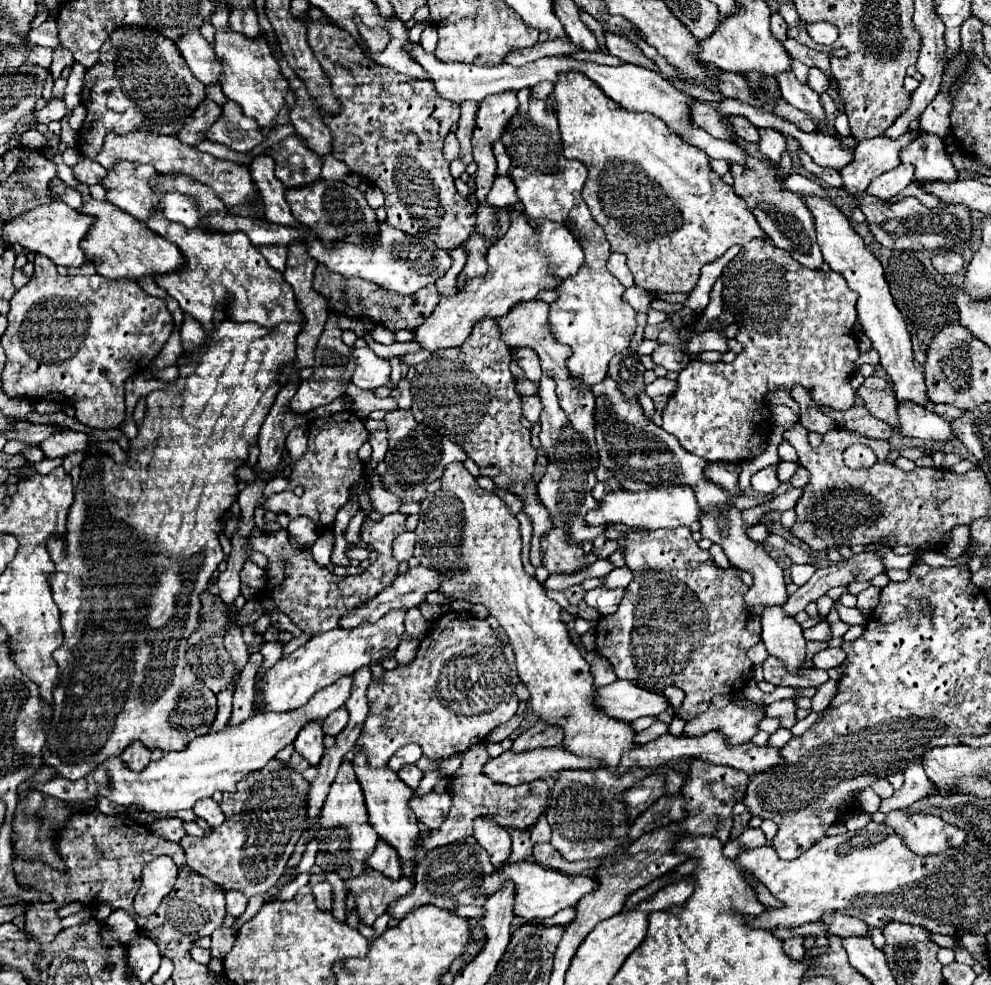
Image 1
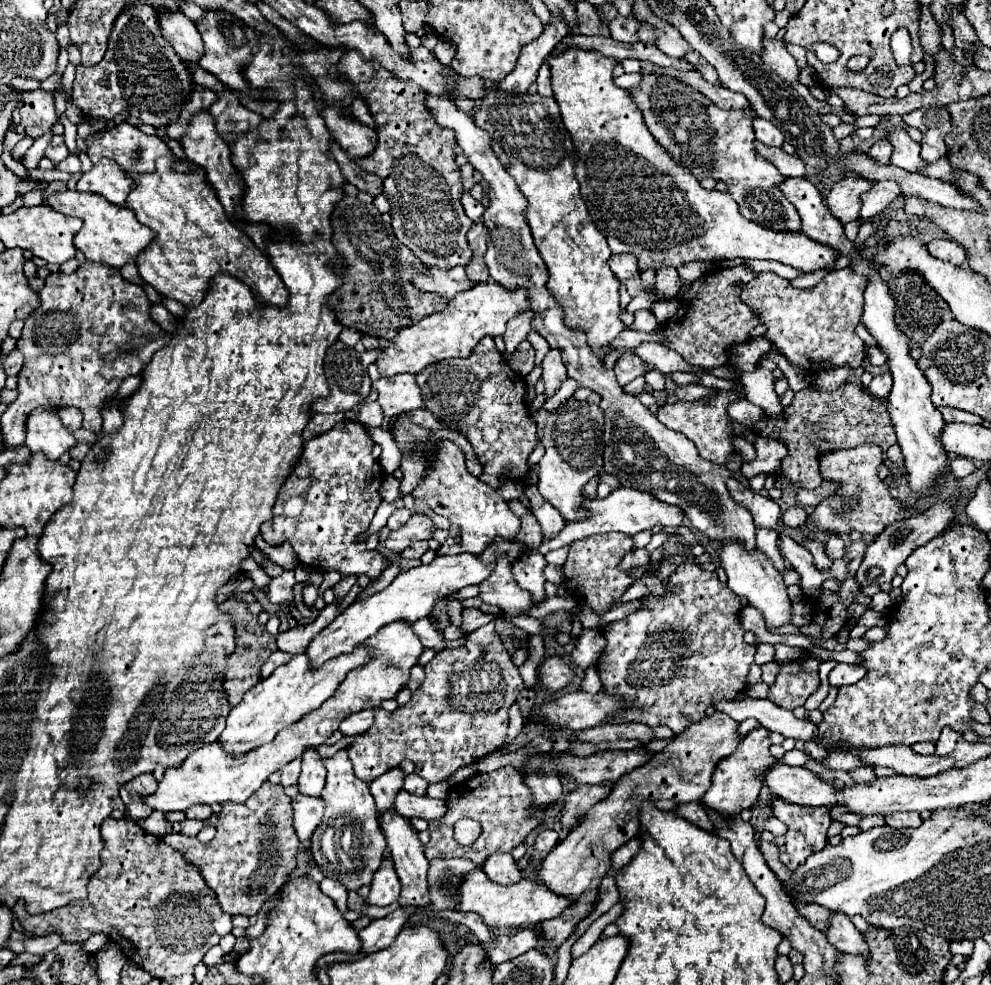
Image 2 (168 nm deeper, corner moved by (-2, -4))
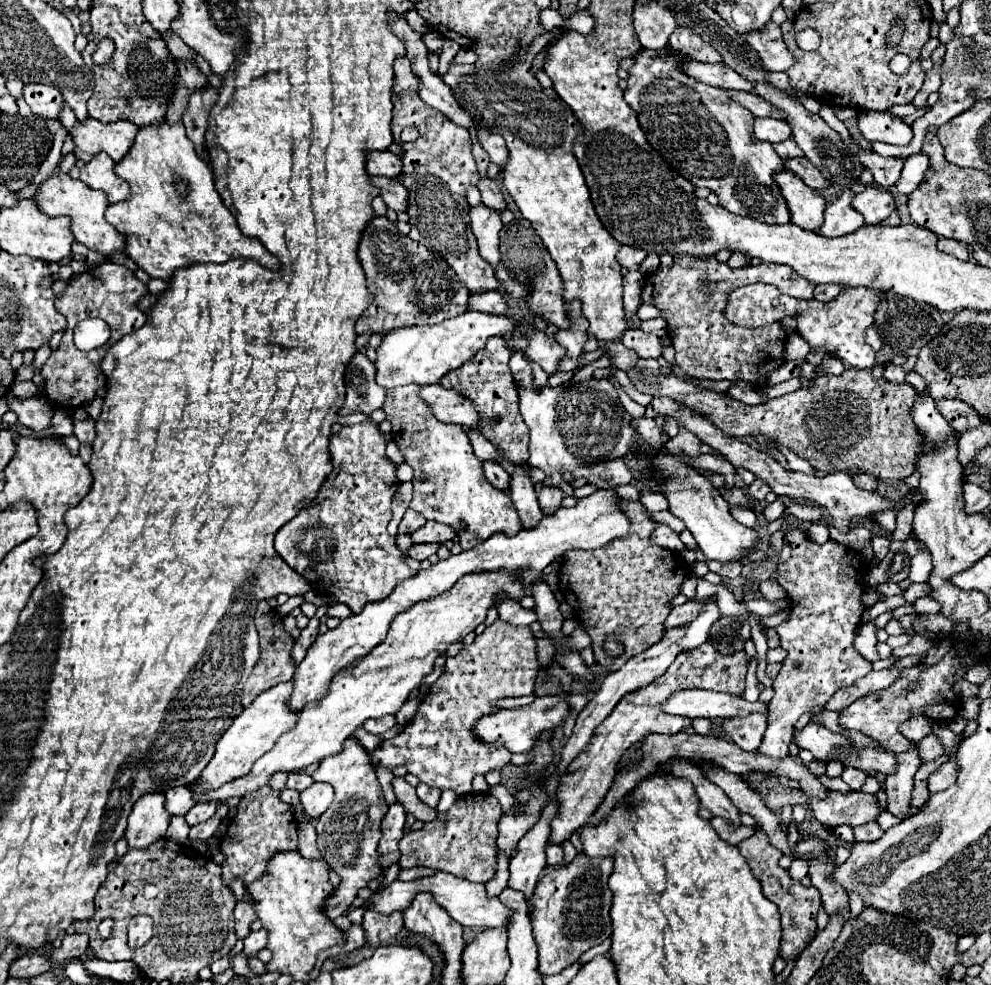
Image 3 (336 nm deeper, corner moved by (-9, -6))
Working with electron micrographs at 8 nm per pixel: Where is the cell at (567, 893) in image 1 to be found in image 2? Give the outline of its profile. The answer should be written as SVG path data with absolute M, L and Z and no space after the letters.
M470 870L464 874L462 884L456 890L456 898L458 898L458 906L454 910L480 914L482 922L488 928L534 926L542 920L556 918L564 908L568 908L568 900L564 900L564 896L556 896L554 892L548 892L548 888L544 888L544 884L540 884L538 880L522 878L512 888L504 888L504 886L492 884L482 870Z

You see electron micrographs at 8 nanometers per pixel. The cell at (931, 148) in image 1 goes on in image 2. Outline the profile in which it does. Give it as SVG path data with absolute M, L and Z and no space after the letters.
M890 128L886 134L886 140L892 144L892 164L898 168L904 168L908 172L916 172L920 168L926 168L924 160L920 160L920 144L914 142L904 128Z

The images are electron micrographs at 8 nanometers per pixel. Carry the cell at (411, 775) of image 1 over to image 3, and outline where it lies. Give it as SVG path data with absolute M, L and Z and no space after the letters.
M419 784L417 786L417 796L431 808L437 806L439 802L439 796L441 796L441 790L439 788L431 788L431 786L425 786L425 784Z

